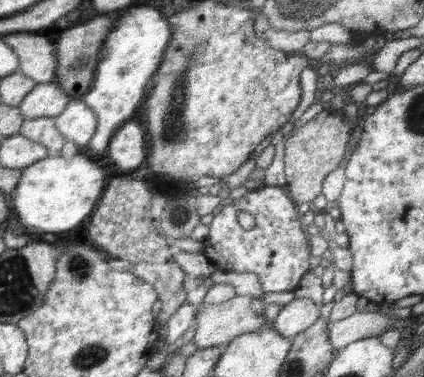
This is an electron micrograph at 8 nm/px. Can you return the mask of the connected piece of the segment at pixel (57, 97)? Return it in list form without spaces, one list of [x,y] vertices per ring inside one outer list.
[[[55,82],[37,84],[17,107],[26,119],[57,117],[73,100]]]

